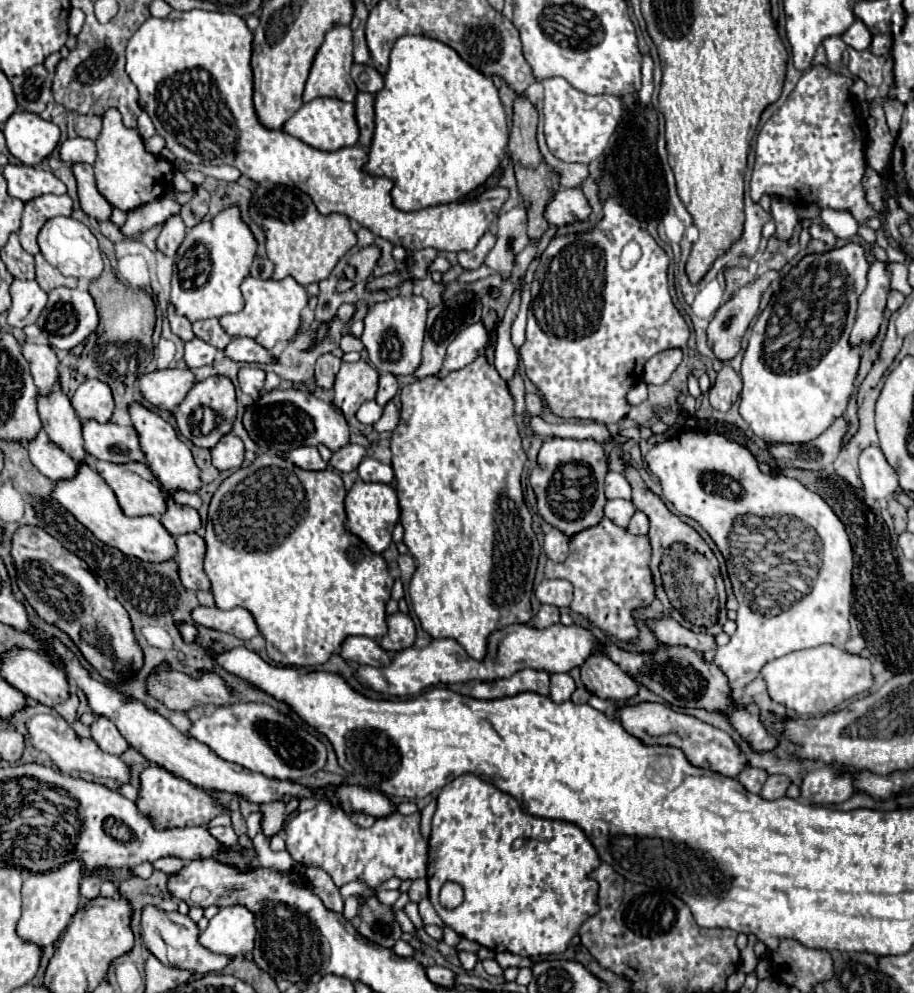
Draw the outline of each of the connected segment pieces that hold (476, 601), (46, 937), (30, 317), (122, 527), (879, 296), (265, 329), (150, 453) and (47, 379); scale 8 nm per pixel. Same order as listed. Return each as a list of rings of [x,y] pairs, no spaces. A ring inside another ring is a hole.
[[[477,356],[471,364],[467,364],[461,370],[449,372],[445,378],[439,376],[427,376],[423,380],[411,382],[401,390],[401,422],[393,430],[391,436],[391,452],[393,452],[393,472],[395,472],[395,490],[399,496],[399,506],[401,506],[401,524],[405,528],[405,546],[417,560],[417,570],[413,574],[411,586],[409,586],[409,596],[413,610],[423,626],[425,632],[431,634],[431,638],[453,638],[457,640],[471,658],[479,660],[485,654],[485,644],[487,636],[493,630],[501,630],[509,624],[525,624],[531,620],[531,592],[533,592],[533,578],[537,570],[537,560],[541,554],[541,544],[537,540],[537,534],[533,530],[533,518],[531,512],[525,506],[523,500],[523,488],[521,488],[521,472],[527,462],[523,444],[521,444],[521,434],[515,422],[515,412],[513,412],[513,398],[509,394],[507,382],[497,374],[495,366],[487,362],[485,356]]]
[[[79,860],[67,862],[59,870],[53,870],[53,872],[29,874],[29,878],[23,882],[23,888],[21,888],[23,914],[17,922],[17,936],[23,942],[35,944],[41,950],[45,950],[49,944],[53,944],[61,936],[61,932],[67,928],[71,916],[79,908],[81,876],[83,876],[83,866]]]
[[[15,280],[11,284],[11,298],[13,304],[7,322],[17,328],[35,324],[47,304],[47,292],[43,292],[35,280]]]
[[[81,464],[79,474],[73,480],[57,482],[53,498],[63,508],[67,508],[79,522],[83,522],[83,526],[87,526],[101,542],[121,550],[127,556],[135,556],[143,562],[167,562],[177,556],[175,538],[165,530],[161,520],[155,516],[139,516],[139,518],[125,516],[117,504],[113,490],[89,464]]]
[[[875,260],[869,268],[869,274],[867,274],[869,284],[867,284],[867,290],[859,296],[859,318],[851,332],[851,342],[855,344],[871,342],[879,332],[885,302],[891,292],[891,286],[889,286],[891,274],[887,270],[889,264],[891,264],[889,260],[885,262]]]
[[[247,276],[241,284],[241,292],[245,298],[245,308],[237,314],[225,314],[219,318],[223,330],[233,336],[247,336],[259,342],[263,348],[273,350],[275,344],[287,342],[298,333],[302,310],[309,310],[311,318],[314,318],[313,311],[308,307],[309,294],[303,286],[299,286],[291,276],[283,280],[261,280]]]
[[[141,402],[129,404],[129,416],[131,416],[133,428],[139,434],[141,450],[145,452],[149,468],[155,474],[155,478],[161,482],[163,490],[173,492],[173,490],[181,488],[187,492],[197,492],[199,490],[199,468],[191,456],[191,450],[177,438],[173,426],[169,422],[165,422],[157,412],[145,408]]]
[[[25,342],[21,350],[25,360],[31,364],[31,374],[39,390],[39,396],[49,396],[51,392],[59,390],[59,370],[57,370],[59,360],[57,354],[51,350],[51,346]]]

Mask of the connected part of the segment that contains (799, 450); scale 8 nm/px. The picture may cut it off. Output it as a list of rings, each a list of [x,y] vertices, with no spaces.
[[[837,418],[819,438],[803,444],[767,444],[769,454],[777,464],[805,468],[805,470],[823,470],[833,464],[841,448],[841,440],[847,432],[847,422]]]

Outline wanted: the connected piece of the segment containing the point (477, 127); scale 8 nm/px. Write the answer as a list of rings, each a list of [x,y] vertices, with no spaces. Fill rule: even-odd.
[[[407,34],[407,36],[401,36],[395,42],[395,46],[391,50],[389,70],[385,74],[385,86],[383,86],[381,92],[375,94],[375,134],[373,134],[373,142],[371,142],[371,148],[369,148],[369,162],[365,164],[363,170],[367,170],[367,174],[385,176],[385,178],[393,180],[395,186],[391,190],[391,196],[393,196],[393,204],[399,210],[417,212],[417,210],[423,210],[423,208],[431,208],[431,206],[439,206],[439,204],[451,204],[451,202],[461,200],[471,190],[481,186],[499,168],[499,164],[503,160],[503,154],[505,154],[505,148],[507,148],[507,142],[509,142],[507,116],[505,116],[505,110],[503,110],[499,92],[497,92],[497,86],[487,74],[483,74],[483,72],[475,70],[473,66],[469,66],[451,46],[447,46],[447,44],[443,44],[443,42],[435,40],[435,38],[409,36]]]

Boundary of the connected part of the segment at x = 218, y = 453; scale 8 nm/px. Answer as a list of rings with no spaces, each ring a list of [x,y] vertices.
[[[229,432],[217,442],[217,446],[211,450],[211,454],[213,454],[213,464],[219,470],[237,470],[243,464],[245,448],[243,448],[241,438]]]

